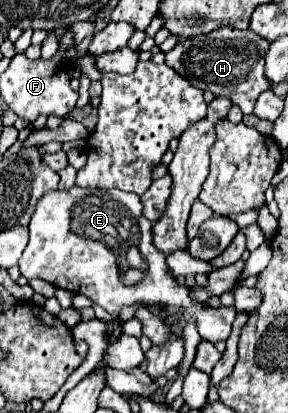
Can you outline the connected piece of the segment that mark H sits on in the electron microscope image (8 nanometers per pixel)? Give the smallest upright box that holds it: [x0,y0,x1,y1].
[166,28,272,114]

